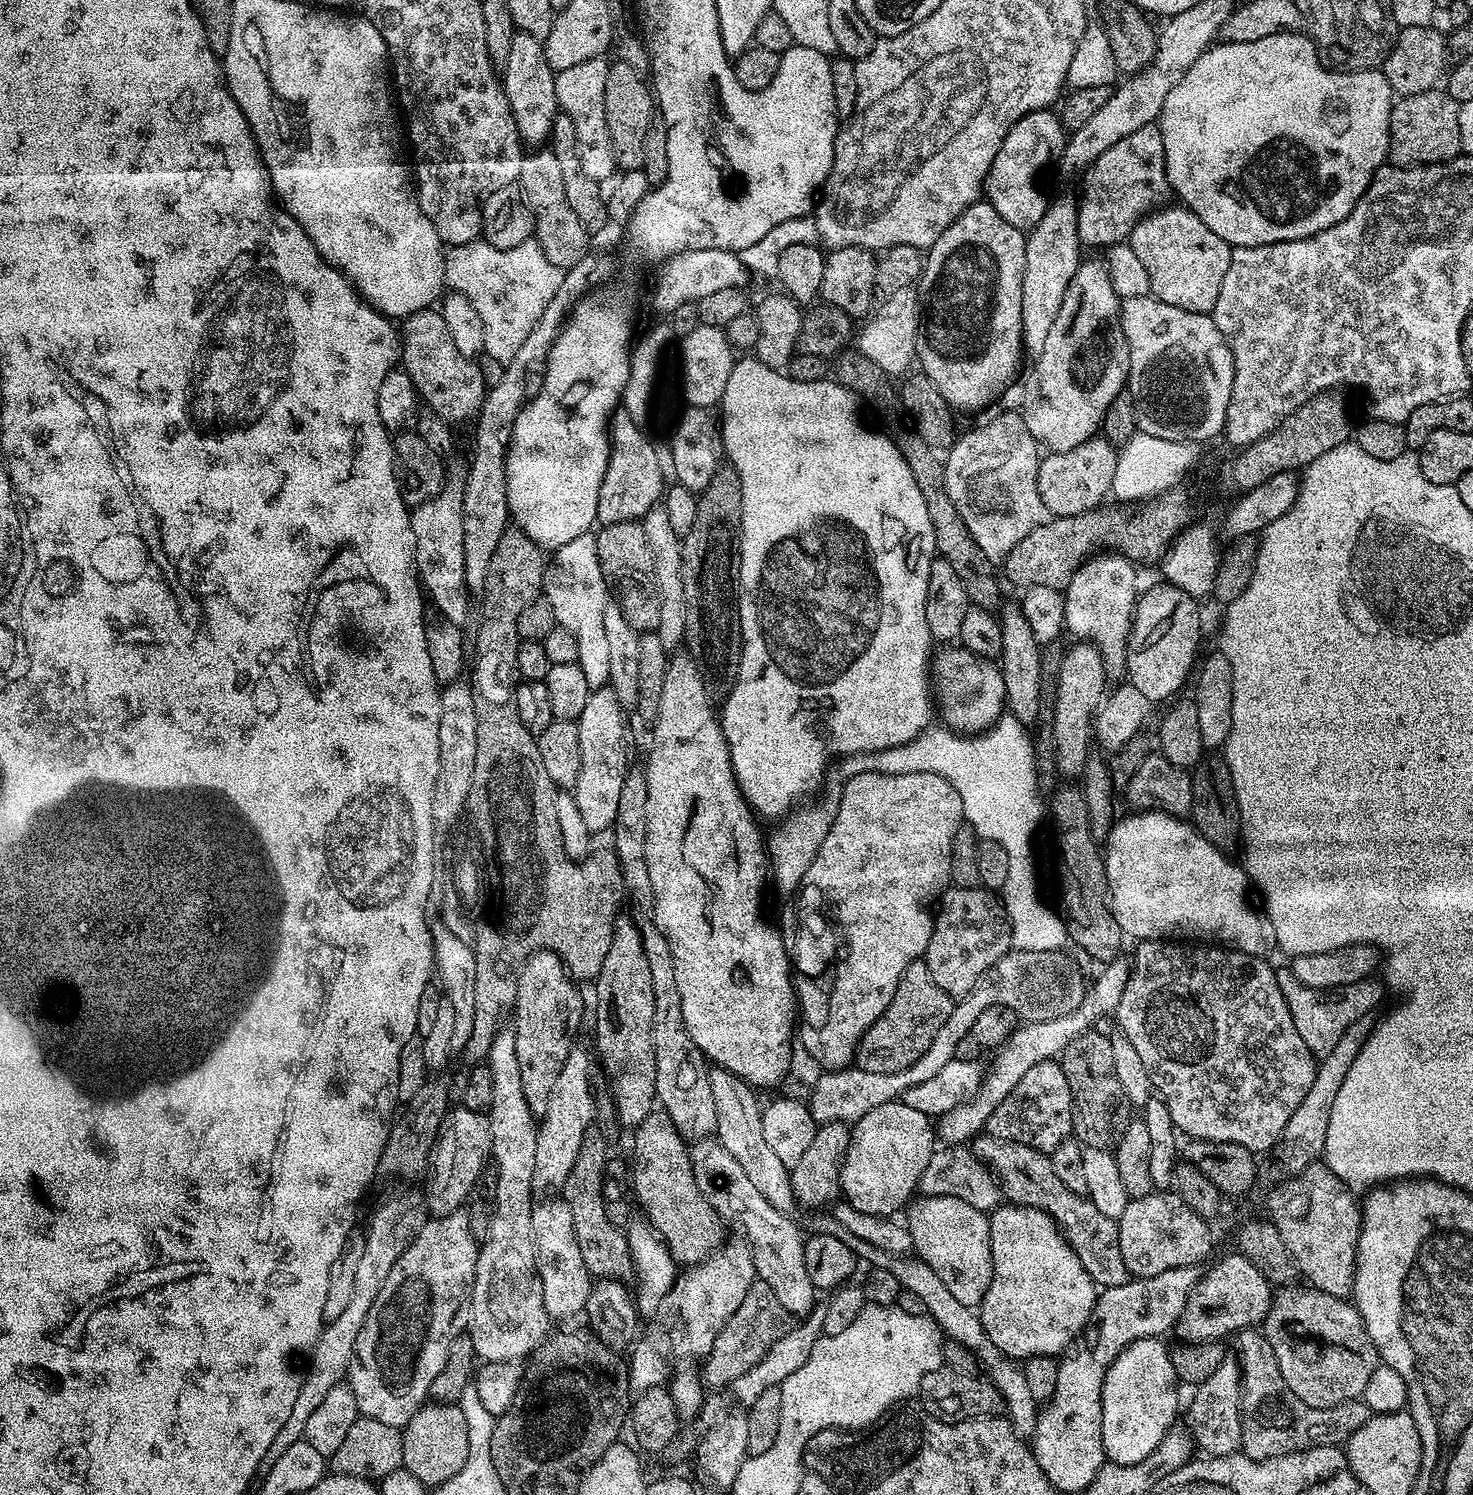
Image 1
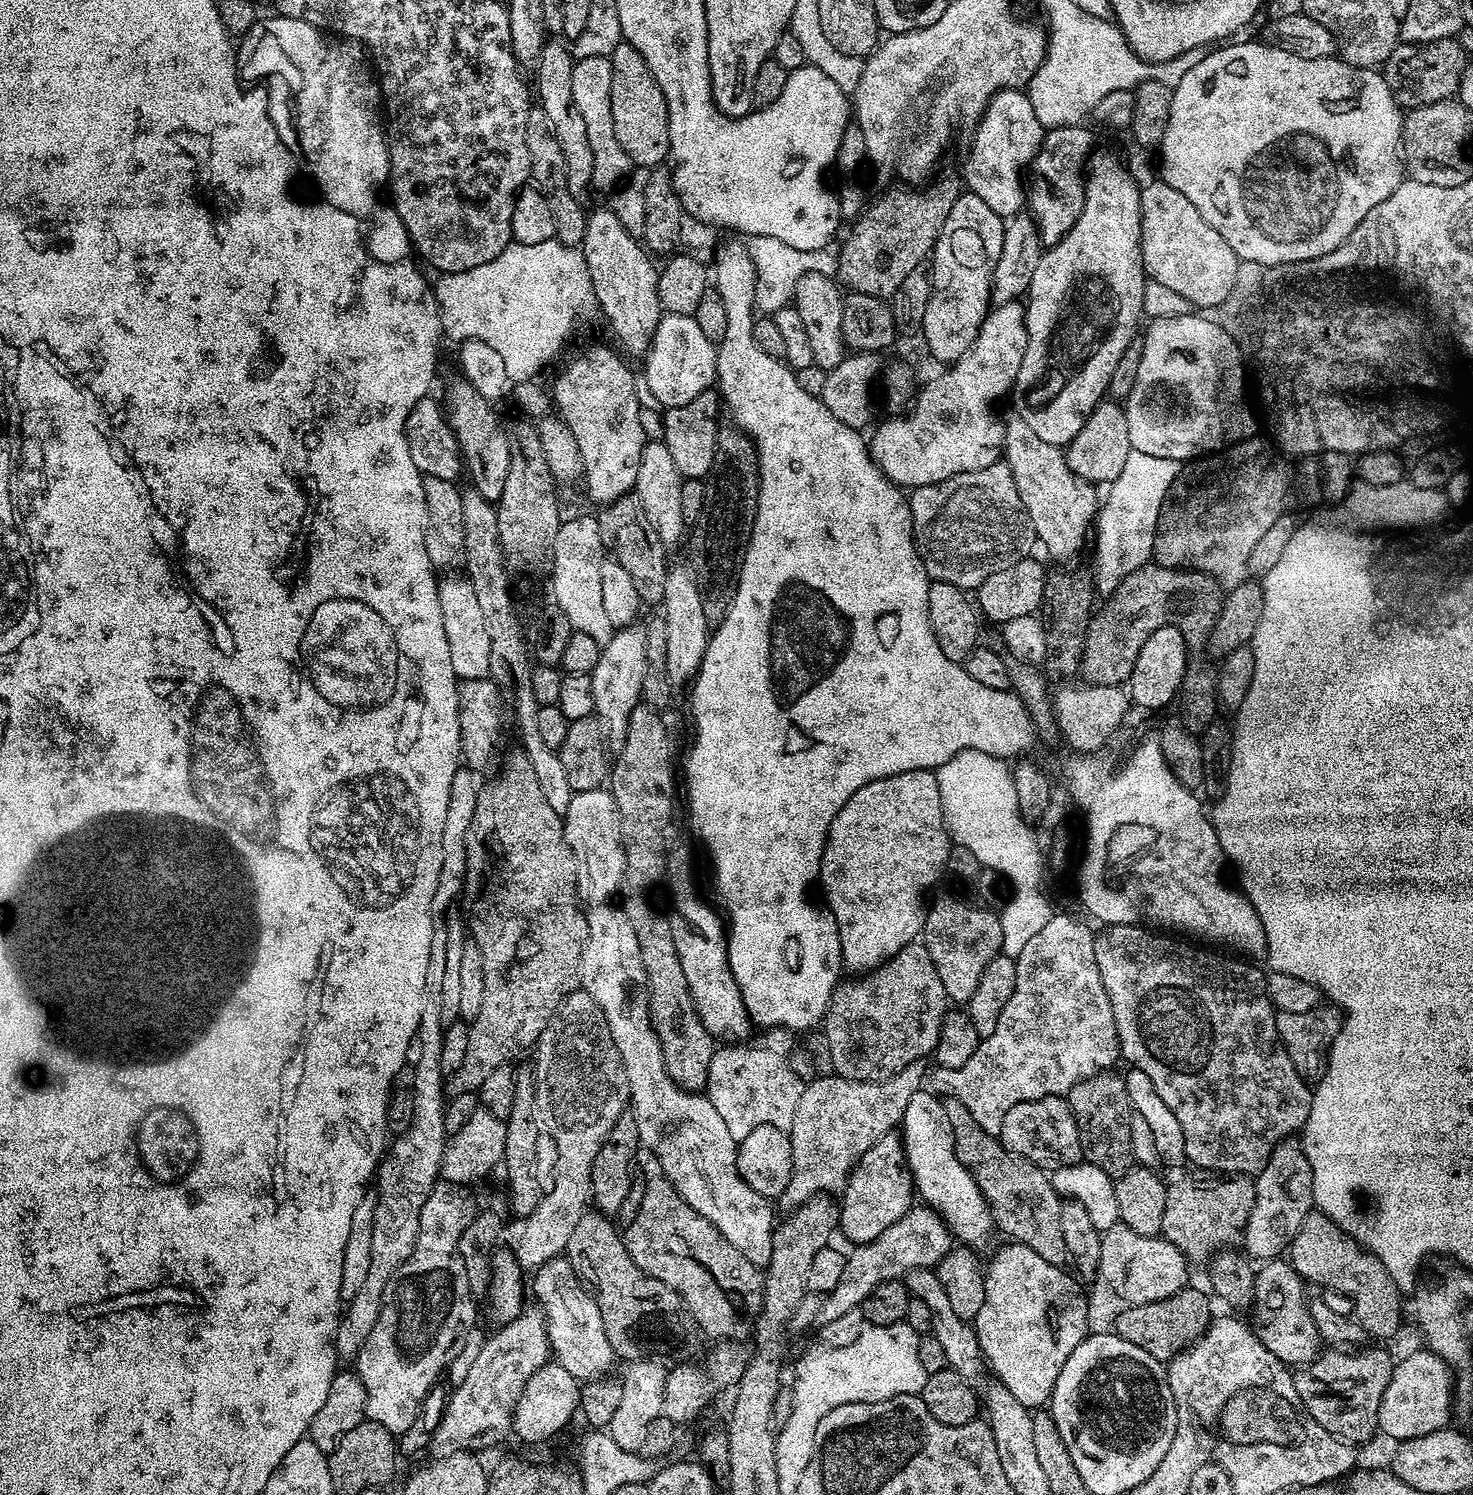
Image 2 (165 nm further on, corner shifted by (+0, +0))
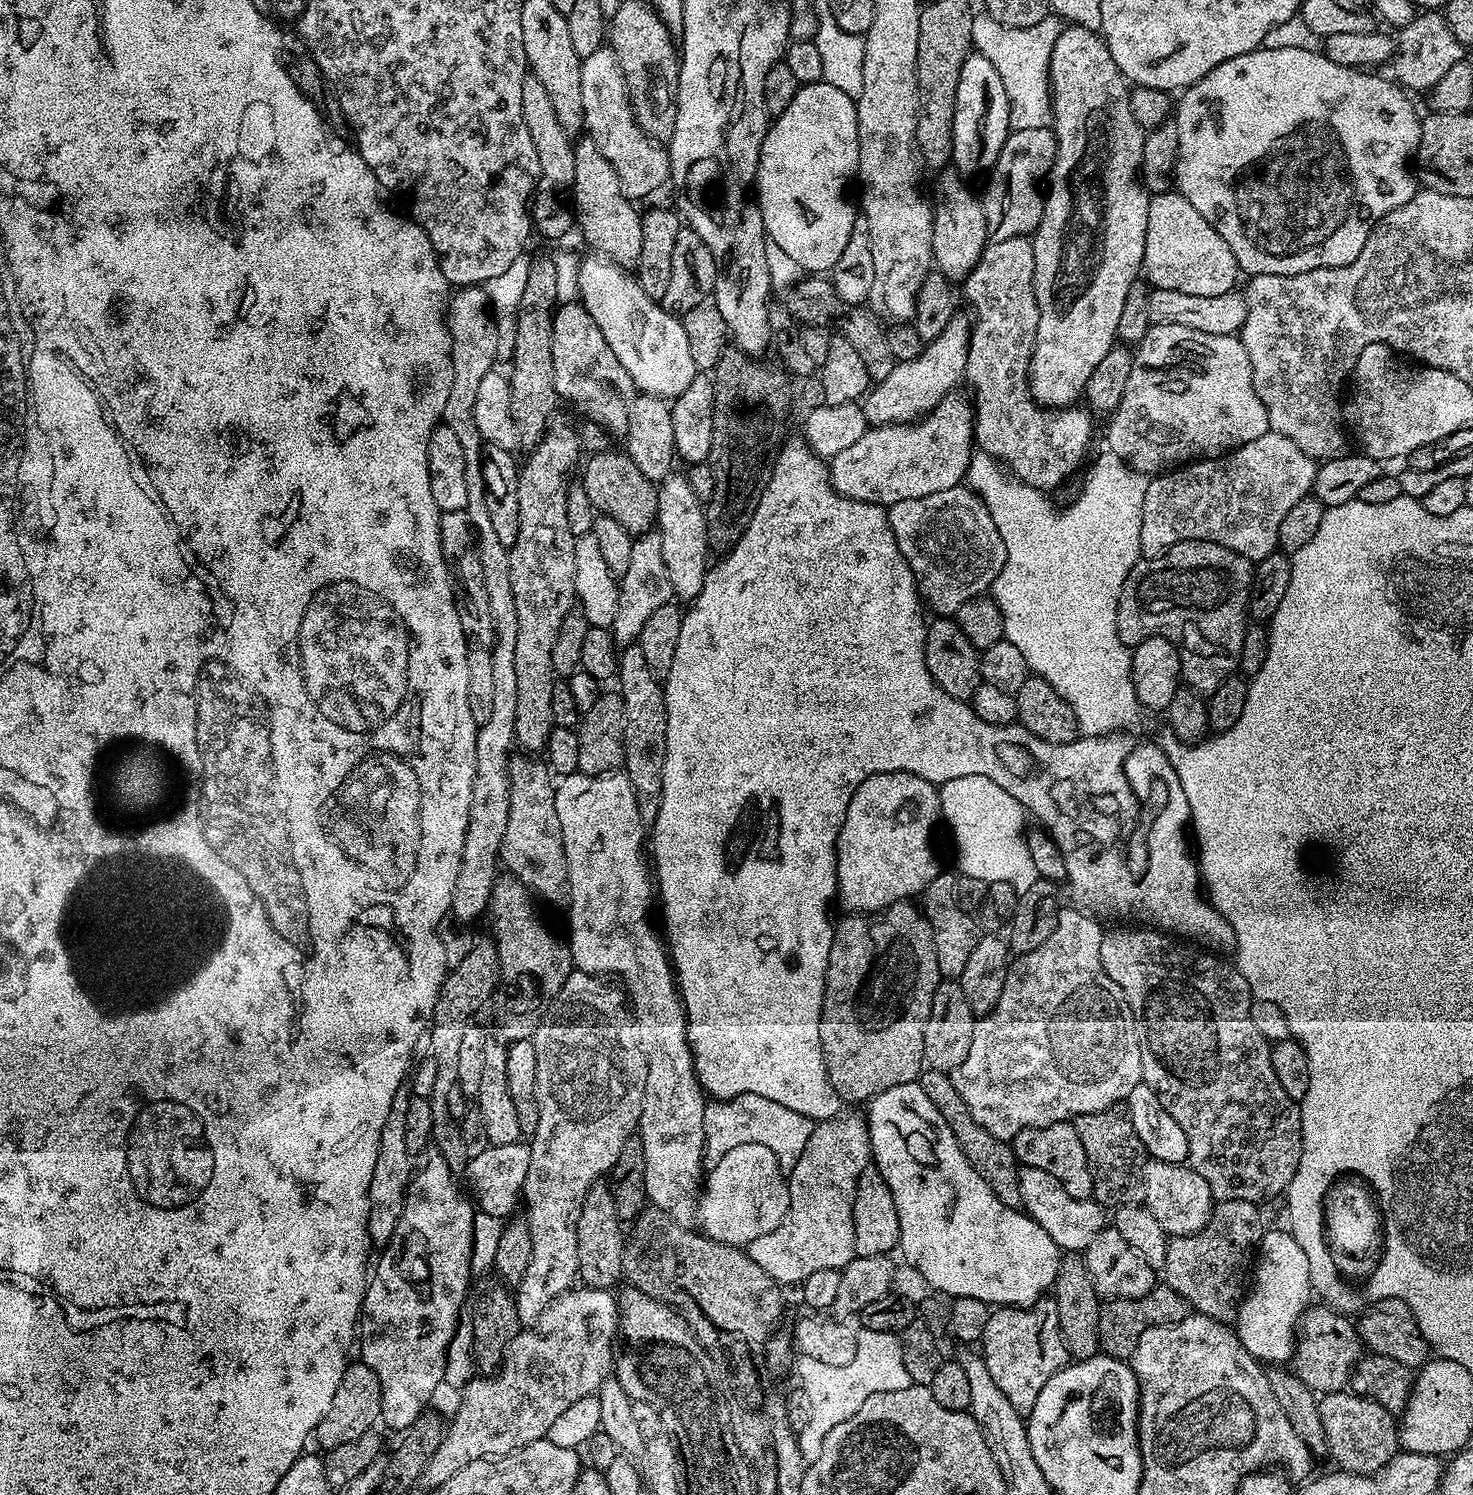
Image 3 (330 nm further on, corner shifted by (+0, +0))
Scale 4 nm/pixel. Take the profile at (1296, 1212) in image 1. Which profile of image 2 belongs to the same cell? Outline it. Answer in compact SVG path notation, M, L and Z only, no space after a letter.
M1312 1210L1302 1222L1301 1229L1293 1239L1290 1247L1290 1263L1292 1269L1300 1275L1300 1279L1309 1285L1317 1284L1320 1288L1329 1288L1332 1292L1341 1292L1352 1299L1351 1315L1363 1327L1369 1337L1377 1336L1377 1341L1388 1342L1392 1335L1400 1328L1400 1316L1402 1320L1402 1296L1400 1300L1401 1285L1382 1266L1382 1262L1373 1252L1367 1252L1360 1247L1351 1236L1346 1235L1329 1216L1319 1210Z

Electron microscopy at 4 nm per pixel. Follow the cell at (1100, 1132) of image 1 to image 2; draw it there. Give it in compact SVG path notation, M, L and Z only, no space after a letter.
M1112 1070L1102 1072L1087 1082L1074 1085L1066 1096L1078 1126L1080 1145L1084 1151L1083 1159L1098 1166L1098 1170L1106 1170L1106 1174L1113 1178L1123 1176L1134 1164L1130 1136L1133 1111L1128 1102L1124 1077L1120 1074L1115 1076L1116 1074Z

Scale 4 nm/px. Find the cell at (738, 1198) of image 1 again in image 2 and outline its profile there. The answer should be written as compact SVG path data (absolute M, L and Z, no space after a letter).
M607 787L577 792L572 797L564 822L564 837L576 859L576 889L580 893L582 921L588 927L588 937L580 959L580 988L606 1014L606 1026L610 1026L610 1038L614 1038L614 1046L618 1046L618 1054L622 1054L622 1066L626 1066L626 1082L630 1089L630 1111L638 1122L638 1134L641 1145L648 1148L651 1155L659 1161L664 1173L678 1190L678 1194L702 1218L706 1218L718 1229L754 1266L763 1269L770 1262L772 1249L772 1208L769 1197L755 1192L738 1174L736 1165L736 1149L738 1141L732 1137L726 1122L718 1115L718 1110L708 1101L707 1095L700 1092L688 1092L674 1082L666 1070L666 1062L662 1058L662 1046L658 1034L652 1025L648 1009L648 979L642 966L642 950L638 946L638 937L630 927L630 918L626 918L623 907L618 903L620 887L624 881L626 870L626 854L622 846L620 819L616 803Z

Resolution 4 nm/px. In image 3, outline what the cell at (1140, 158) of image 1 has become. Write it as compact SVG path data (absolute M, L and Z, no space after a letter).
M1051 127L1009 131L996 164L990 170L988 189L982 192L986 226L993 241L1035 233L1044 213L1042 181L1051 173L1055 161L1056 134Z

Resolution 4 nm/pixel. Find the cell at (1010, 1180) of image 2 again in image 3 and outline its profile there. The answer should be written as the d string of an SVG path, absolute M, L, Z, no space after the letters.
M928 1068L921 1071L918 1083L922 1086L922 1090L926 1090L926 1098L930 1098L930 1102L934 1102L934 1106L938 1106L938 1114L942 1114L942 1118L946 1118L950 1130L954 1130L954 1138L958 1138L970 1166L974 1166L974 1170L978 1170L978 1174L982 1174L982 1178L992 1187L994 1194L998 1194L998 1198L1003 1204L1019 1209L1022 1203L1018 1186L1018 1161L1012 1152L1011 1143L994 1138L994 1134L990 1134L990 1130L983 1128L972 1117L966 1102L962 1102L962 1094L958 1094L958 1090L954 1090L954 1082L949 1073Z

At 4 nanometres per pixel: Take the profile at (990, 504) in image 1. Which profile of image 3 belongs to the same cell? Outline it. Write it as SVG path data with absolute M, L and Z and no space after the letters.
M967 486L938 490L938 494L926 494L922 498L906 498L891 505L887 514L898 550L902 558L906 558L912 577L916 580L916 590L920 593L920 599L929 609L932 607L936 611L937 617L955 617L962 602L970 602L970 598L987 593L1008 557L1006 542L1002 542L1002 534L998 526L994 526L990 510L985 506L980 493L973 492Z

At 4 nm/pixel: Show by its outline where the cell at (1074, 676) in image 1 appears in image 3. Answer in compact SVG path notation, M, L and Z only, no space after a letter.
M1183 540L1170 546L1153 560L1141 558L1129 570L1120 591L1116 619L1118 638L1123 644L1131 645L1135 632L1165 636L1173 644L1182 645L1182 664L1186 669L1187 687L1197 690L1217 688L1221 680L1233 675L1240 667L1242 638L1244 631L1250 626L1253 579L1253 561L1242 558L1242 554L1226 546L1218 546L1218 542L1209 540Z

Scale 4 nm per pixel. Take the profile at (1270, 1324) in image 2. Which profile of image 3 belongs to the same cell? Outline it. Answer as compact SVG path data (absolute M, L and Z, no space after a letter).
M1309 1306L1296 1329L1294 1371L1296 1377L1313 1393L1345 1391L1356 1363L1362 1355L1362 1341L1357 1325L1349 1317L1327 1306Z

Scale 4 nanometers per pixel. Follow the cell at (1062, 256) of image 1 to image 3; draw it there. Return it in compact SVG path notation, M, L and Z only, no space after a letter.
M964 396L942 398L938 406L910 424L869 427L858 442L831 457L832 485L851 500L885 506L957 487L967 477L974 455L974 404Z

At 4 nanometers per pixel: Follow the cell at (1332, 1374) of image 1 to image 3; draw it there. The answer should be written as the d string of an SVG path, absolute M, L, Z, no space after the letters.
M1351 1390L1329 1392L1321 1395L1318 1400L1322 1430L1326 1430L1328 1452L1337 1460L1339 1467L1346 1472L1356 1472L1358 1475L1370 1475L1386 1466L1398 1453L1398 1424L1390 1413L1378 1402L1368 1396L1358 1396Z

